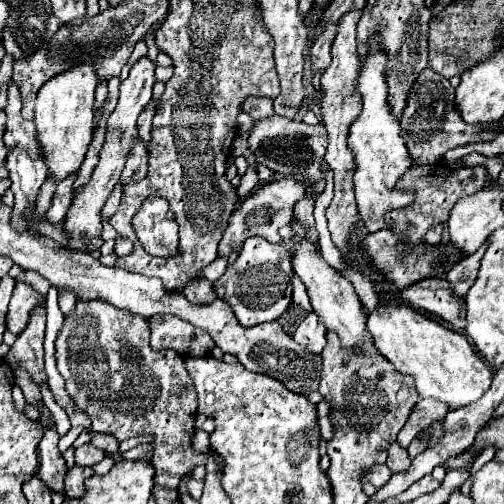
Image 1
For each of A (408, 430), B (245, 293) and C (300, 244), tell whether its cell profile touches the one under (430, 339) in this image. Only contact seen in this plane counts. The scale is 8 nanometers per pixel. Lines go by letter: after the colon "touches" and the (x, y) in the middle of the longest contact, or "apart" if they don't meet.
A: touches (437, 400)
B: apart
C: touches (368, 328)

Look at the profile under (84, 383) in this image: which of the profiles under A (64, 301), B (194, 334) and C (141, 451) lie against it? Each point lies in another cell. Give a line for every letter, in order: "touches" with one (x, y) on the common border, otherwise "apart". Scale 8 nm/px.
A: touches (74, 309)
B: touches (162, 348)
C: touches (153, 452)

